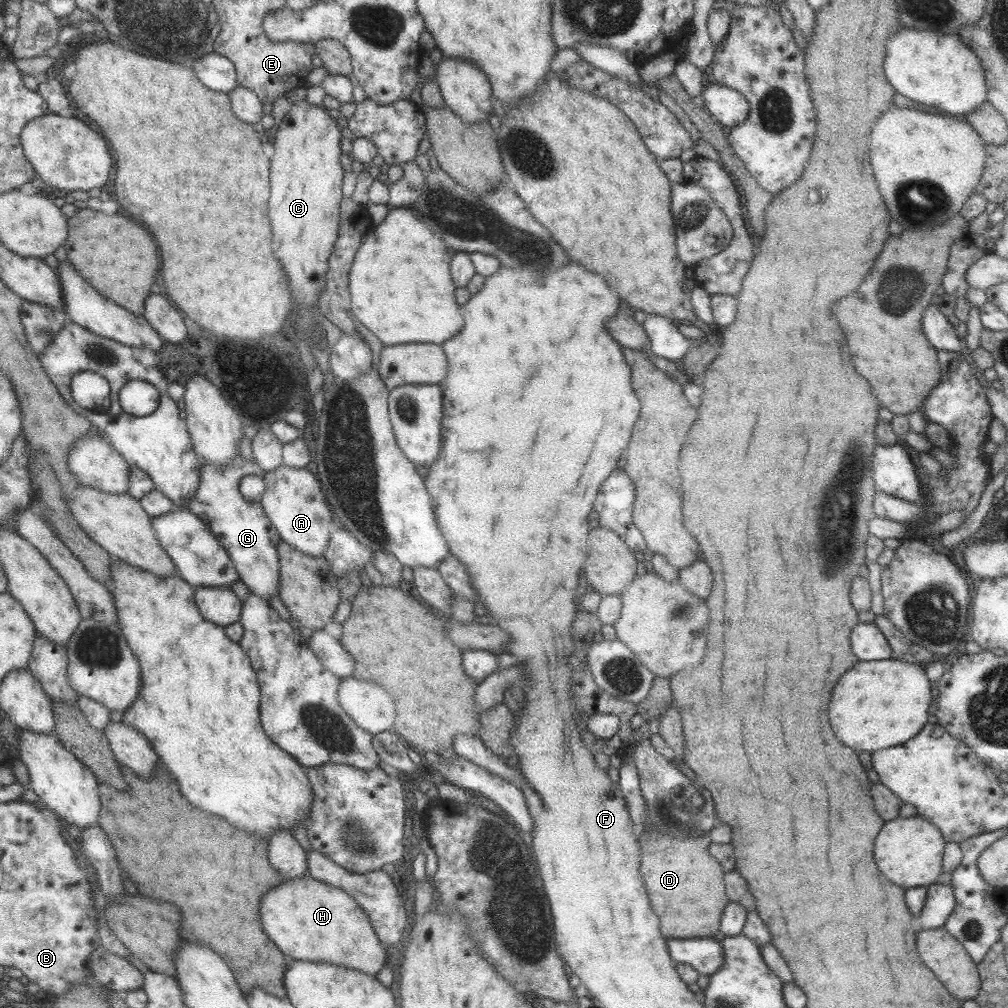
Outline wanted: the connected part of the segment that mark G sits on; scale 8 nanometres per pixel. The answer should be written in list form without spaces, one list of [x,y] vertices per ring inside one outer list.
[[[241,455],[232,456],[224,465],[201,463],[199,484],[186,508],[202,520],[232,560],[241,580],[251,593],[269,602],[270,596],[278,594],[279,561],[276,546],[280,541],[278,532],[266,517],[260,501],[247,501],[239,492],[242,476],[262,477],[264,470],[254,461]]]

